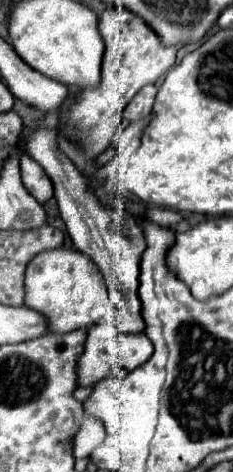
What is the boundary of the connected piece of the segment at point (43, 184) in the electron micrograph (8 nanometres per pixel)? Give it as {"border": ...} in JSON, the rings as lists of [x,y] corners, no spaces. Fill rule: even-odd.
{"border":[[[21,154],[21,178],[23,178],[25,188],[31,192],[31,196],[39,200],[41,204],[53,198],[55,190],[53,190],[51,178],[35,160],[31,160],[29,154]]]}

